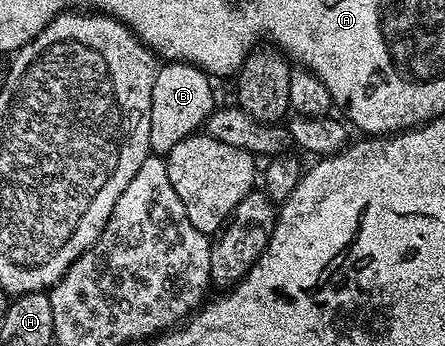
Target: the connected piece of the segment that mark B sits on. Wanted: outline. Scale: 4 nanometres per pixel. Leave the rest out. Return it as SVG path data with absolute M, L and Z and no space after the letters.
M165 62L158 65L151 88L150 151L157 156L168 156L179 140L189 138L204 127L215 109L210 75L198 66L186 62Z

